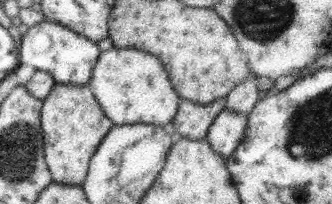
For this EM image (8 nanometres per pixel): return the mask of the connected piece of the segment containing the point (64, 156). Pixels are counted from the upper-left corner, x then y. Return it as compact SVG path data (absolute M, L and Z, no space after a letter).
M59 84L42 100L41 130L44 159L53 182L81 186L89 170L89 162L107 131L114 125L103 112L88 84Z

